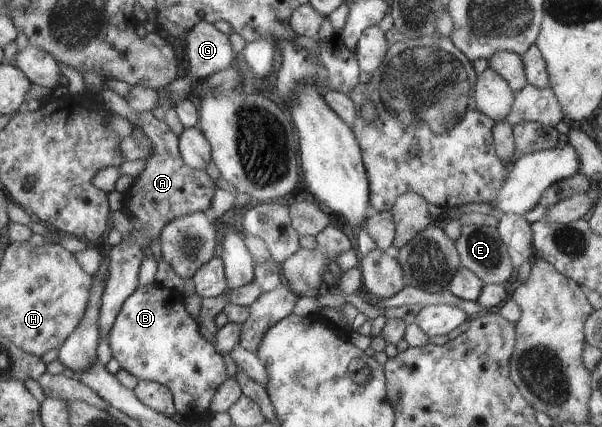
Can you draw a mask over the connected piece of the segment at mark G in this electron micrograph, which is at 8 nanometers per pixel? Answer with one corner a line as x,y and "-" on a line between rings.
198,21
186,33
184,40
192,82
231,67
235,53
228,35
218,31
212,23

